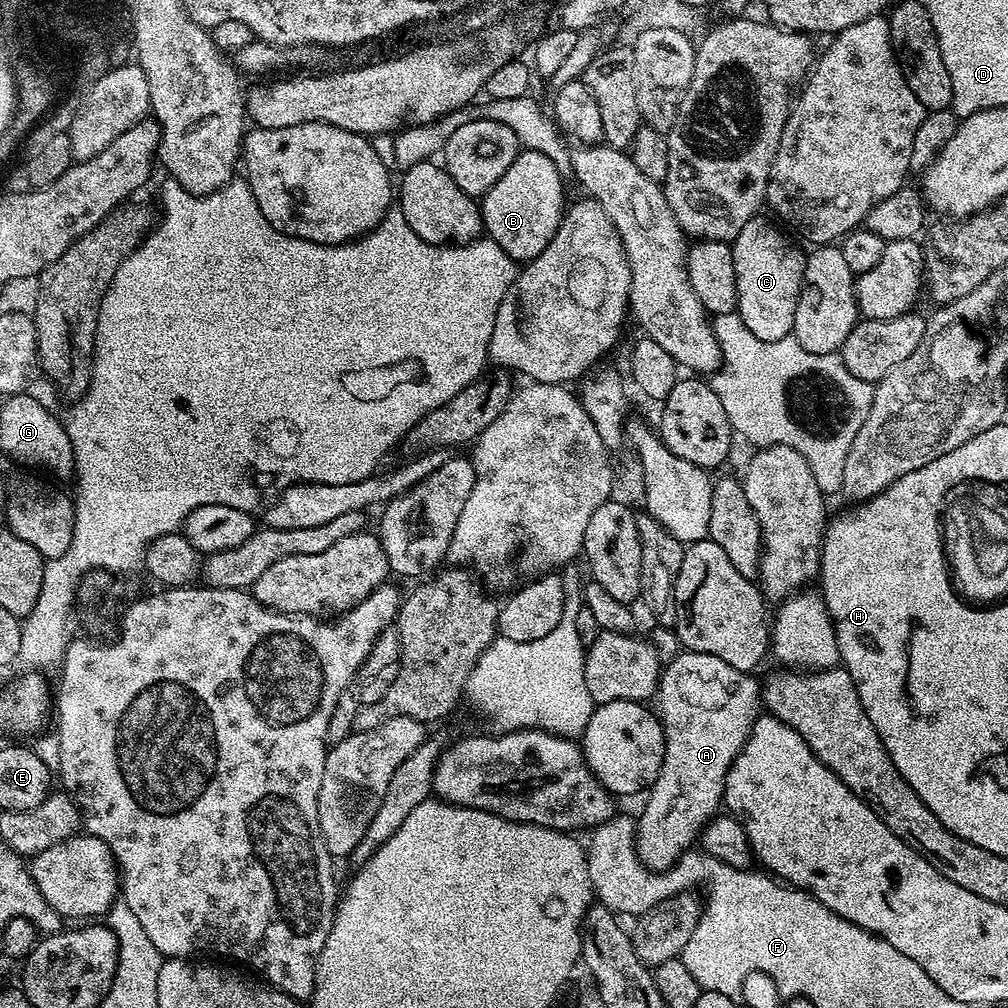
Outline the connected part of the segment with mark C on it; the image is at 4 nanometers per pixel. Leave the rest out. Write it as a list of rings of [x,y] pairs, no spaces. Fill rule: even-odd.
[[[757,218],[746,222],[738,238],[731,241],[738,290],[736,311],[742,322],[746,322],[750,334],[762,338],[762,342],[778,342],[778,338],[792,335],[806,256],[771,224],[771,219],[768,220]]]

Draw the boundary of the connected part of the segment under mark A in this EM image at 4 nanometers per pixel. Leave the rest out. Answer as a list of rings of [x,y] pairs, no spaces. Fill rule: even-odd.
[[[681,651],[681,656],[676,656],[672,661],[663,665],[660,673],[660,687],[654,697],[655,703],[660,703],[658,707],[658,716],[662,729],[662,751],[664,757],[660,763],[658,770],[658,778],[647,789],[648,801],[644,804],[644,809],[641,810],[640,816],[636,820],[636,855],[640,857],[641,865],[645,869],[653,868],[656,872],[667,873],[672,865],[689,851],[697,843],[700,830],[721,811],[724,803],[724,787],[726,786],[726,778],[730,766],[738,758],[738,754],[743,750],[744,744],[748,740],[748,736],[752,733],[752,727],[757,716],[762,712],[762,684],[755,675],[743,672],[742,670],[734,670],[734,666],[730,666],[726,662],[722,662],[722,658],[714,658],[714,654],[702,654],[701,652]]]

